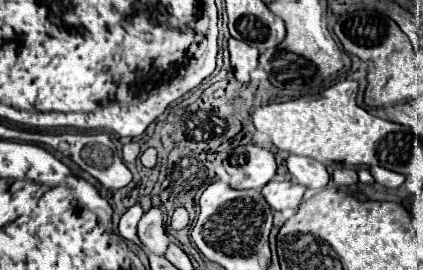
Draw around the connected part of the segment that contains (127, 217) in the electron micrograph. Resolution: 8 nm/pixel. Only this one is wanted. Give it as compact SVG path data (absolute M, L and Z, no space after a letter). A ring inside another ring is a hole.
M133 204L133 206L121 216L121 220L119 220L119 234L121 234L123 238L135 242L135 244L139 244L139 238L137 238L137 230L135 230L135 228L137 228L137 222L141 220L141 216L143 216L141 204Z

